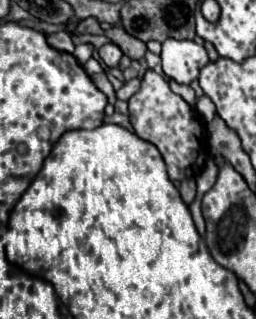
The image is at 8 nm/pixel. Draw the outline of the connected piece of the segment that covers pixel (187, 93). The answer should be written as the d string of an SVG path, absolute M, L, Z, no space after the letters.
M170 80L170 88L172 88L178 96L182 96L182 98L190 104L190 108L196 112L196 96L194 96L194 90L192 90L190 86L184 86L184 84L178 84L178 82L172 82L172 80Z

